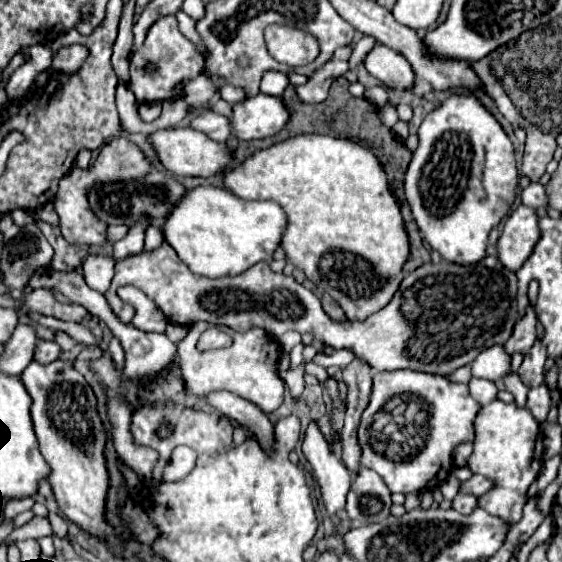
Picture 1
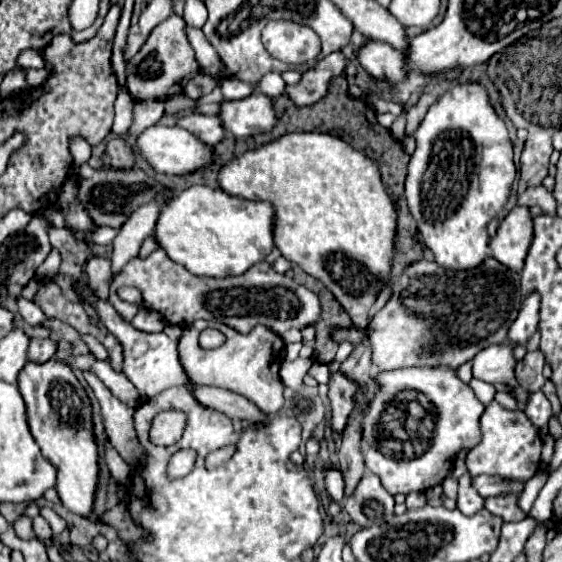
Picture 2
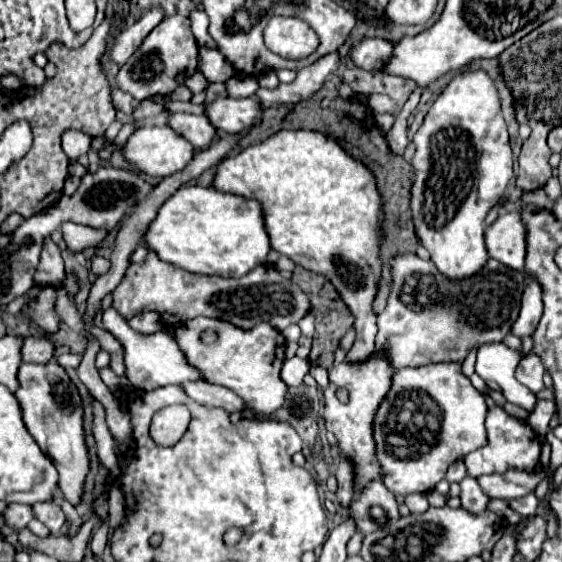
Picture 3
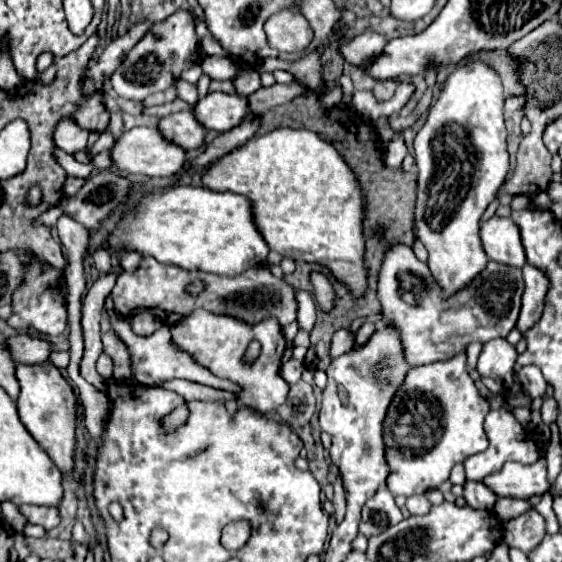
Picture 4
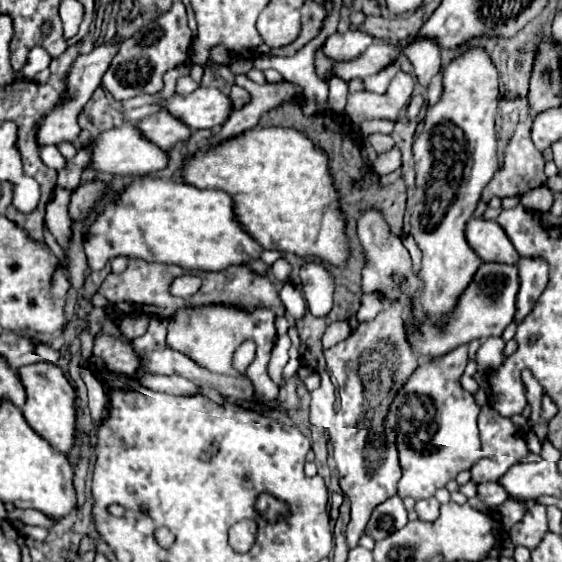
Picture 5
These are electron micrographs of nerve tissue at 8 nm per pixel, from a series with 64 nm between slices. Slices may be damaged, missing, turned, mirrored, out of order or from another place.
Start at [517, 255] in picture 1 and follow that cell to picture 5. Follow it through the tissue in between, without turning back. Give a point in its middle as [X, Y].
[484, 237]

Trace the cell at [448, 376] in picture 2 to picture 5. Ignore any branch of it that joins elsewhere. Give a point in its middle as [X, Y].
[431, 425]

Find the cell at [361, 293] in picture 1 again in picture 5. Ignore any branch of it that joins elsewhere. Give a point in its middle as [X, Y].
[284, 197]

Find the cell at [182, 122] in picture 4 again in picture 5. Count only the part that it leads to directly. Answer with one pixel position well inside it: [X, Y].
[165, 131]

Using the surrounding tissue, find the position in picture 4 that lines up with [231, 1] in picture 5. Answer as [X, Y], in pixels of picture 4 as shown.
[238, 2]

